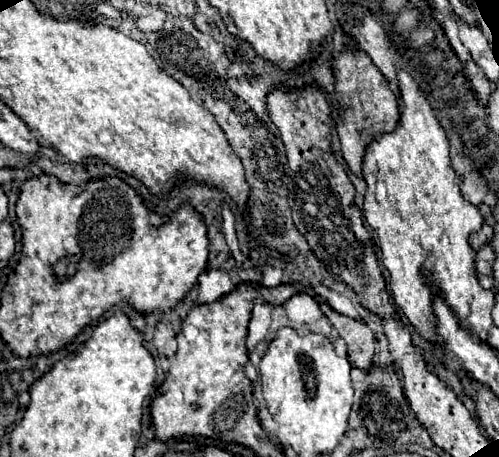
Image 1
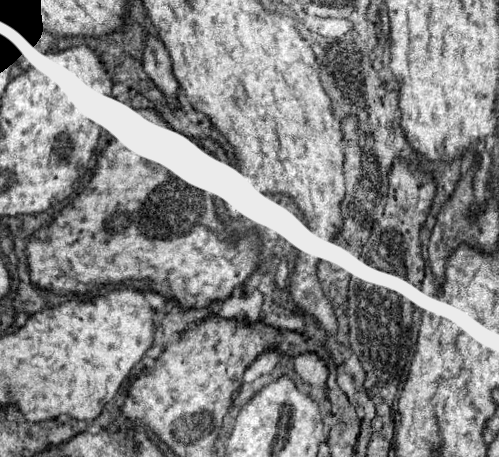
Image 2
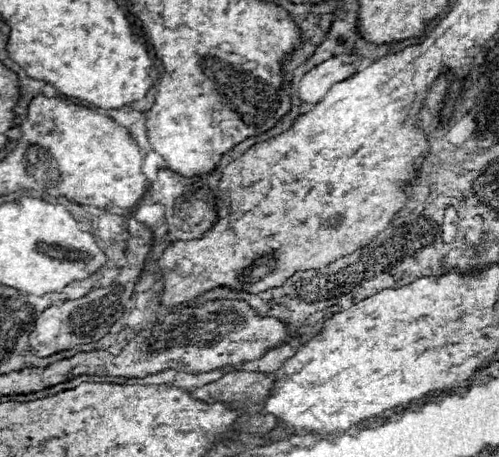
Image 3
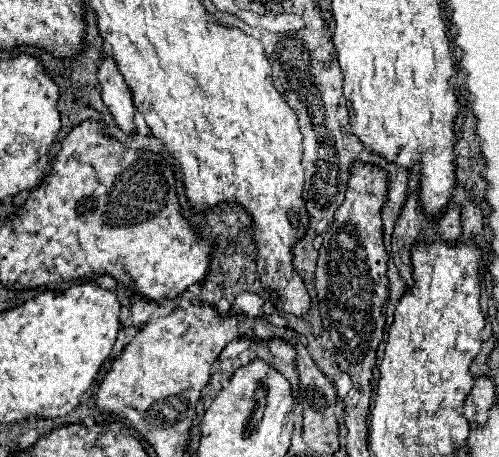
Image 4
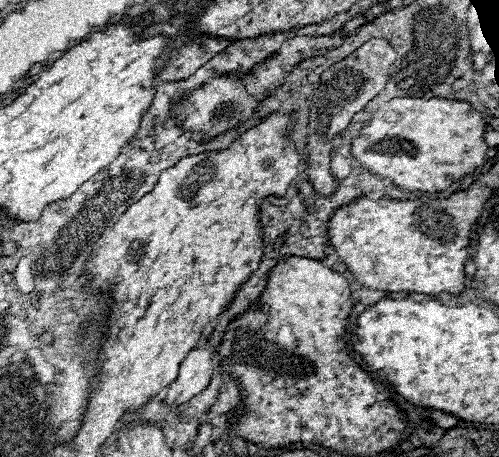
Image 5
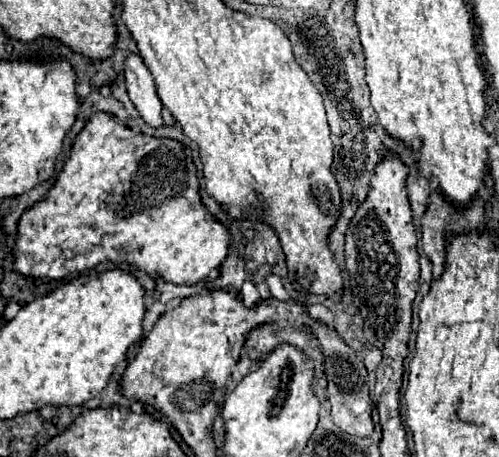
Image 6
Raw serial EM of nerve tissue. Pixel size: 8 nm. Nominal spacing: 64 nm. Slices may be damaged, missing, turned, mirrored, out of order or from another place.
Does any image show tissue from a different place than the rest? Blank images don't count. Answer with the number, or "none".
none

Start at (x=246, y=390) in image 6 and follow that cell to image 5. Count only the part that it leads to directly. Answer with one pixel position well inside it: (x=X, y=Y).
(x=419, y=143)

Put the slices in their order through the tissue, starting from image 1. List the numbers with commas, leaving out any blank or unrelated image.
1, 2, 4, 6, 3, 5

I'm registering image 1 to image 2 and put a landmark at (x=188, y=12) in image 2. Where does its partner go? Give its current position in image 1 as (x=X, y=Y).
(x=21, y=77)

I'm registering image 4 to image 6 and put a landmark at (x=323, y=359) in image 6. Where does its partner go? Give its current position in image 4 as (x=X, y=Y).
(x=291, y=382)

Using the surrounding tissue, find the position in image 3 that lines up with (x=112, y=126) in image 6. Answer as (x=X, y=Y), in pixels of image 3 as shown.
(x=299, y=47)

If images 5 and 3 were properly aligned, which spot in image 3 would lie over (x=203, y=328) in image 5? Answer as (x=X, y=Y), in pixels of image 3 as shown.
(x=289, y=128)

